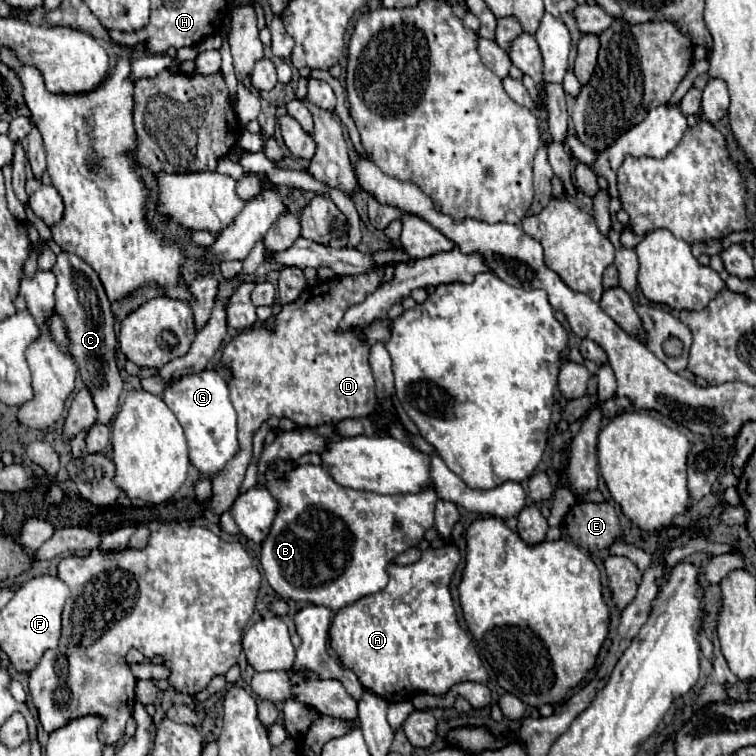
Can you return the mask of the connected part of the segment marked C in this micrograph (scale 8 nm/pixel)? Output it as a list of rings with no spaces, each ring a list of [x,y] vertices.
[[[62,252],[52,272],[58,278],[56,312],[66,324],[70,354],[76,360],[80,378],[94,400],[98,422],[104,422],[107,425],[118,410],[118,400],[122,394],[122,378],[116,368],[118,342],[116,342],[116,332],[114,332],[114,314],[110,310],[108,296],[104,294],[104,288],[100,280],[96,278],[96,272],[84,260],[76,258],[76,254]]]

